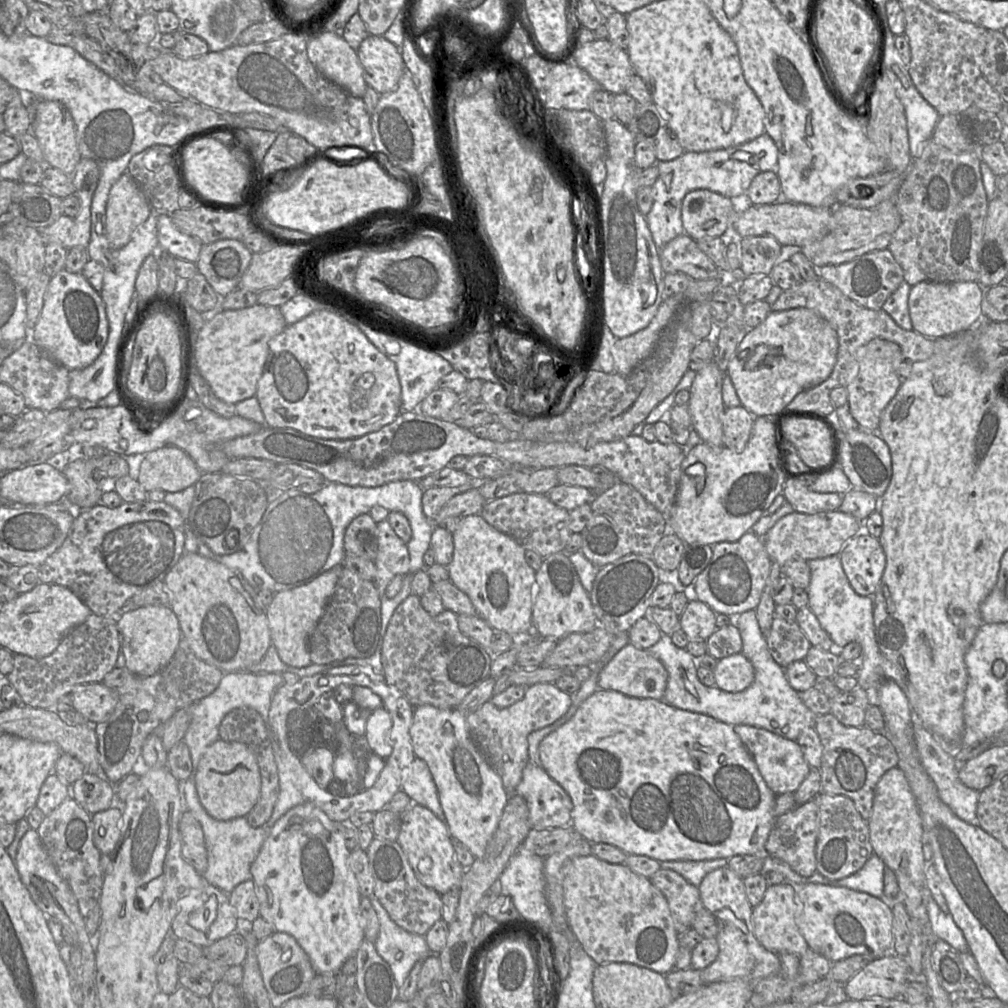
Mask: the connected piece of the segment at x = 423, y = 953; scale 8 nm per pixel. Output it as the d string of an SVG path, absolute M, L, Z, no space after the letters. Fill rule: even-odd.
M375 896L369 898L379 924L379 935L374 942L378 955L388 963L398 987L402 986L414 964L424 961L431 952L425 936L412 934L399 927Z

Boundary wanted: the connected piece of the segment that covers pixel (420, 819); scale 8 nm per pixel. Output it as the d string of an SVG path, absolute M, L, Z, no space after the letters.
M412 804L400 817L401 829L397 843L405 852L416 878L440 895L459 889L465 869L456 859L452 837L446 823L438 819L428 808L418 804Z

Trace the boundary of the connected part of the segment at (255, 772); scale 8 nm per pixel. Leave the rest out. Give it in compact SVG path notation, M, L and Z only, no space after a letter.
M219 738L202 755L195 774L195 786L201 805L212 818L246 817L260 797L261 777L257 759L245 744Z

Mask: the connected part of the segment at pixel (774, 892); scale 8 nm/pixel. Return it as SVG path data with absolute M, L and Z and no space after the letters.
M783 882L768 886L763 899L752 910L751 920L756 939L764 948L775 953L803 954L810 947L798 928L797 912L795 885Z

